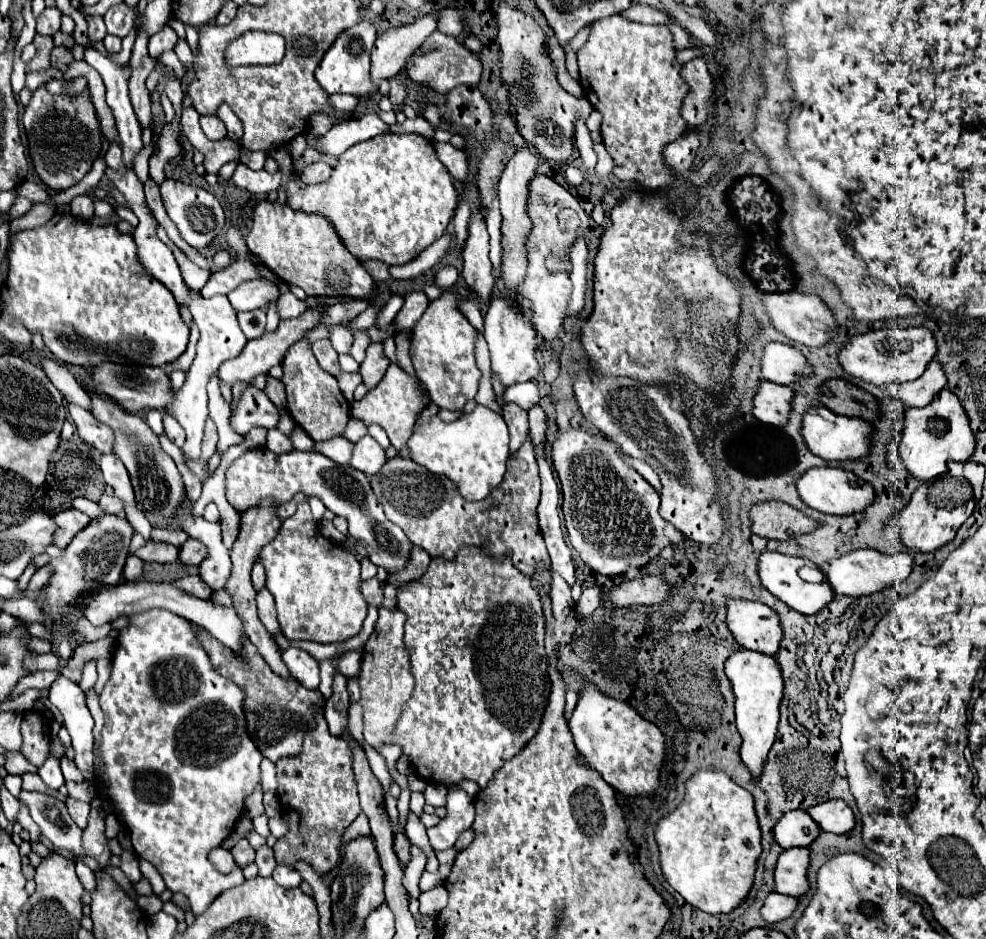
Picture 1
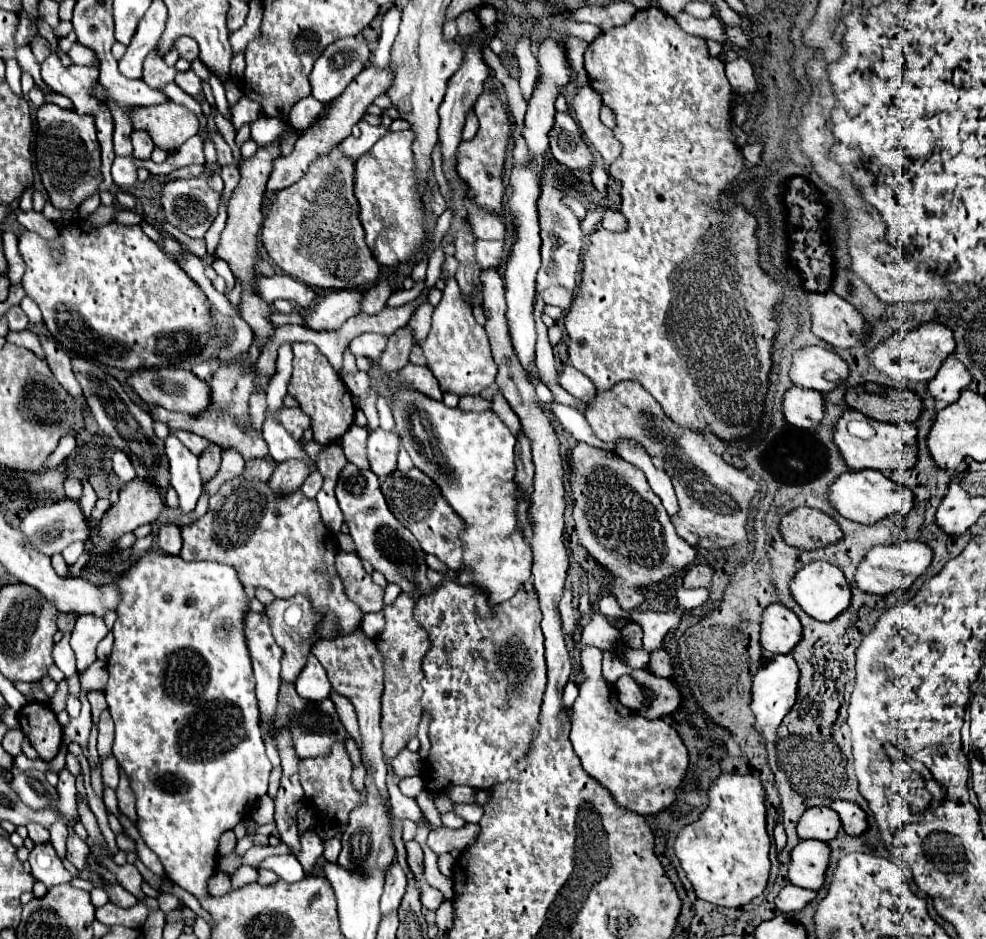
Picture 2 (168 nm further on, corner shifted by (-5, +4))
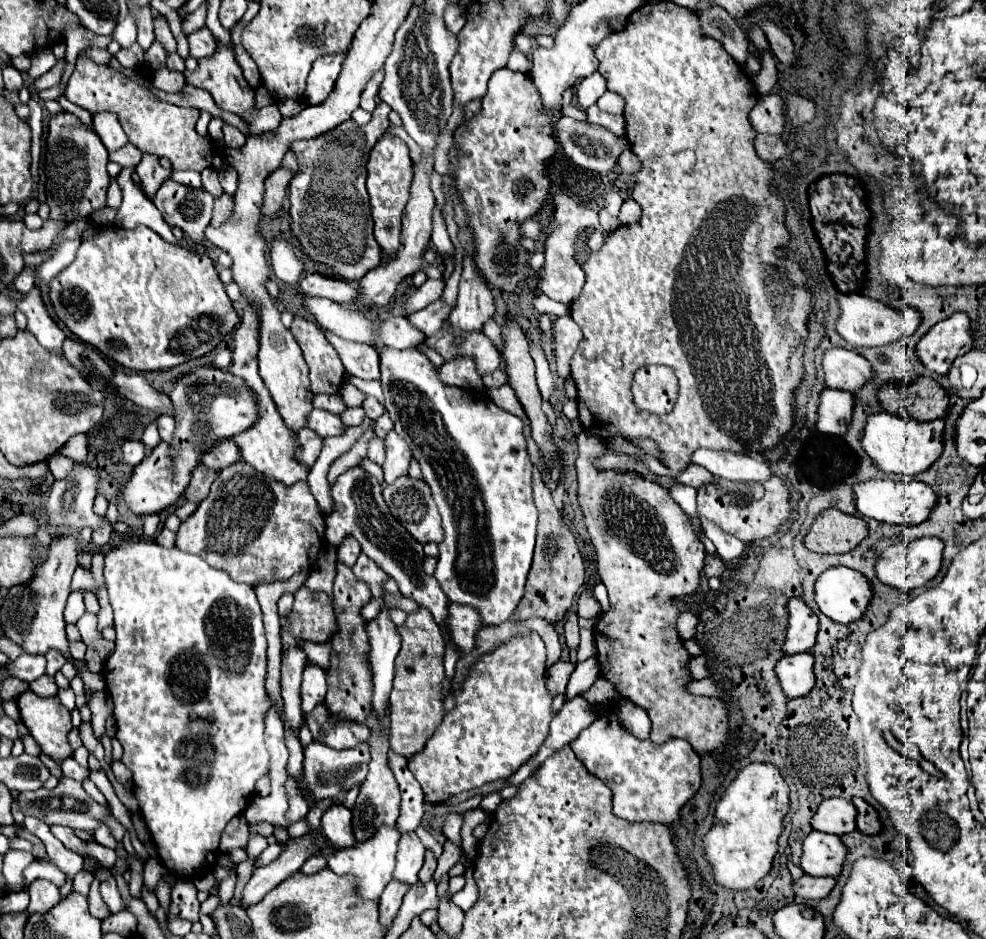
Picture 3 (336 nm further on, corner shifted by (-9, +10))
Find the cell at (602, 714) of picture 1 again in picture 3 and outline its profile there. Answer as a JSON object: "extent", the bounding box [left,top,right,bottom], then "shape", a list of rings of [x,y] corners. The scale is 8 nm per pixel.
{"extent":[570,712,700,826],"shape":[[[602,712],[592,726],[582,730],[580,736],[570,742],[570,748],[576,758],[586,766],[586,770],[600,778],[612,790],[612,812],[628,822],[660,822],[670,826],[680,820],[682,806],[700,788],[700,758],[688,742],[678,738],[670,738],[662,746],[656,746],[650,740],[640,742],[620,726],[614,712]]]}

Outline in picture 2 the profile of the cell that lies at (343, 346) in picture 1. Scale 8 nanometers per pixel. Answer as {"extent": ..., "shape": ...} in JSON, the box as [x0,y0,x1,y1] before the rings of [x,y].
{"extent":[350,334,386,360],"shape":[[[360,334],[350,342],[350,350],[354,356],[366,356],[376,360],[386,346],[386,336],[380,334]]]}

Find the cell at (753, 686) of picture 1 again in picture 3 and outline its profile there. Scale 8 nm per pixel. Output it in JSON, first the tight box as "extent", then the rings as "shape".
{"extent":[776,652,816,698],"shape":[[[810,652],[784,656],[776,664],[776,674],[788,698],[806,696],[814,688],[814,682],[816,682],[814,656]]]}

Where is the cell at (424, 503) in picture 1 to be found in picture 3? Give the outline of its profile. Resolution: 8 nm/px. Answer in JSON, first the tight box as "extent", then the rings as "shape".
{"extent":[382,476,444,542],"shape":[[[402,476],[394,484],[386,484],[382,496],[392,516],[418,542],[442,542],[444,534],[440,528],[440,514],[426,482]]]}

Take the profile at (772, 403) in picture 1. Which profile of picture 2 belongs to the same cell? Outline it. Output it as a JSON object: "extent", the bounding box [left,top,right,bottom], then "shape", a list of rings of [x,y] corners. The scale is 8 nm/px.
{"extent":[782,386,824,428],"shape":[[[792,386],[784,392],[782,412],[786,422],[796,428],[816,428],[824,414],[824,398],[816,390]]]}

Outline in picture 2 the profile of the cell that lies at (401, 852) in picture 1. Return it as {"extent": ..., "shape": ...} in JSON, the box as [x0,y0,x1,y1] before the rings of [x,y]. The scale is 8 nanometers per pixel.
{"extent":[406,842,422,880],"shape":[[[406,842],[406,850],[408,850],[408,866],[414,874],[416,880],[422,880],[422,848],[418,842]]]}

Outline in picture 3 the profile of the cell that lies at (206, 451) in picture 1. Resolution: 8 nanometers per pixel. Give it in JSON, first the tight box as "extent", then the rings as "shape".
{"extent":[186,464,216,504],"shape":[[[200,464],[196,470],[194,470],[194,474],[192,474],[192,480],[190,480],[190,484],[188,484],[188,488],[186,488],[186,500],[188,502],[194,502],[194,504],[200,504],[206,496],[208,496],[208,492],[210,492],[210,486],[212,486],[212,482],[216,480],[216,472],[214,470],[210,470],[210,468],[206,468],[204,464]]]}

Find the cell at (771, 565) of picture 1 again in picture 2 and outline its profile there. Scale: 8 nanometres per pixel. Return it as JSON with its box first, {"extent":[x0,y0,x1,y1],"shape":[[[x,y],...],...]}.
{"extent":[790,560,850,622],"shape":[[[822,560],[808,562],[802,568],[798,568],[794,578],[790,580],[790,594],[808,616],[812,616],[820,622],[828,622],[832,618],[836,618],[850,604],[850,586],[848,586],[842,570],[838,570],[838,566],[822,562]]]}

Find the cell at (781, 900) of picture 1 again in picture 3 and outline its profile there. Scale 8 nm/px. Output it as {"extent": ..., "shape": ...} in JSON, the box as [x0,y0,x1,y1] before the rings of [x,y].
{"extent":[794,874,836,900],"shape":[[[804,874],[794,884],[794,894],[802,896],[804,900],[822,900],[830,894],[834,884],[836,884],[836,878],[816,878],[816,876]]]}

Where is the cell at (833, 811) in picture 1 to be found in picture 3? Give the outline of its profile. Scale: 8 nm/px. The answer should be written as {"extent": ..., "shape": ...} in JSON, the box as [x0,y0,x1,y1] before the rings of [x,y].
{"extent":[852,798,882,834],"shape":[[[852,798],[852,802],[858,808],[858,818],[856,818],[858,830],[864,834],[878,834],[882,828],[878,812],[868,802],[864,802],[862,798]]]}

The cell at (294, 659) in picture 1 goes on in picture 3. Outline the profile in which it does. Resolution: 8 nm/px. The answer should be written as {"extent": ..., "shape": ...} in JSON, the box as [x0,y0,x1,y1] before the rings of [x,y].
{"extent":[300,666,326,714],"shape":[[[306,666],[300,686],[300,698],[302,698],[302,714],[310,714],[318,704],[324,702],[326,696],[326,672],[320,666]]]}

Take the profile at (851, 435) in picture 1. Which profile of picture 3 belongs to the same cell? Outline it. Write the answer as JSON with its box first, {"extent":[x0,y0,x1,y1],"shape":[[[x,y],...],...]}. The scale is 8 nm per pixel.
{"extent":[862,412,944,476],"shape":[[[880,412],[868,418],[868,424],[862,434],[862,446],[882,472],[916,476],[926,468],[930,468],[942,454],[942,432],[944,432],[944,420],[918,422],[908,416]]]}

